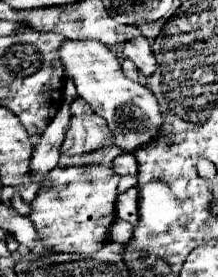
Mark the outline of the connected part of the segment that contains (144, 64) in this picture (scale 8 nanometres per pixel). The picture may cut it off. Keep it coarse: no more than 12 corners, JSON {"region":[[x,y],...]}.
{"region":[[144,35],[122,45],[122,55],[148,77],[156,69]]}

